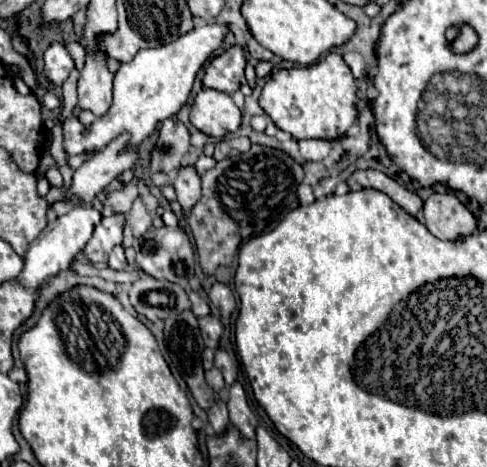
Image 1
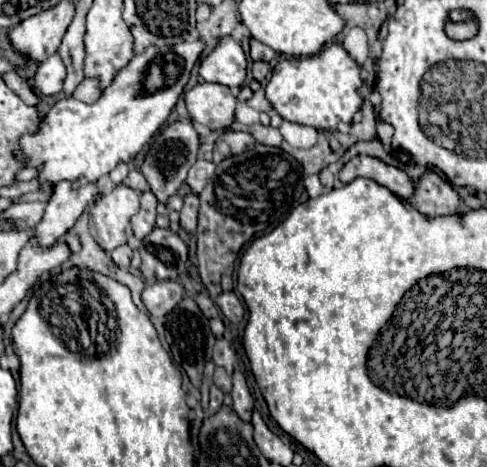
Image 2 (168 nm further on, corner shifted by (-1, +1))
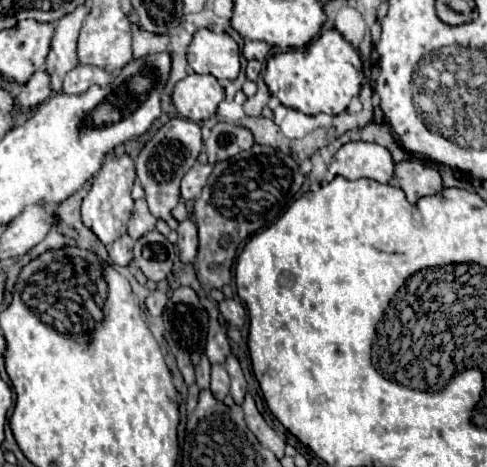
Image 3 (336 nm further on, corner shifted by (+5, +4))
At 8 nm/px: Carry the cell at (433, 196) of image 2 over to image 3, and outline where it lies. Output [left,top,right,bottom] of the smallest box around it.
[396,160,444,204]

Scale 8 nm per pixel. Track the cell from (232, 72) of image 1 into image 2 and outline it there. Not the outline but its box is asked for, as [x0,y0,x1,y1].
[198,37,246,87]

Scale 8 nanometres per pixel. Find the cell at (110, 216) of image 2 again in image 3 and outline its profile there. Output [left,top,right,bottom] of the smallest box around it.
[82,154,136,246]

